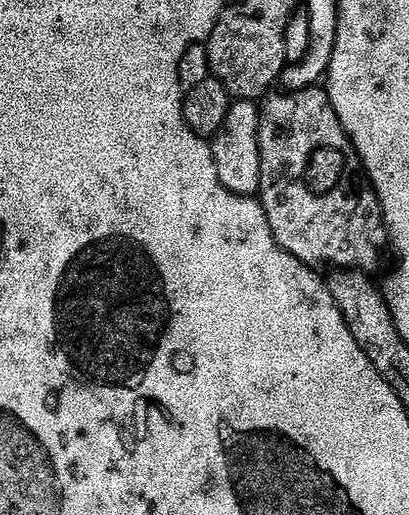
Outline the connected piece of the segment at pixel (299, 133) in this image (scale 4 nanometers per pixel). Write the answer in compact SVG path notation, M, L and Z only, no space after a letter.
M309 88L281 93L273 93L267 99L269 102L263 103L260 115L262 201L276 243L313 268L324 265L372 272L379 264L384 249L389 249L390 235L380 197L372 186L360 153L356 151L355 142L344 129L327 89Z

